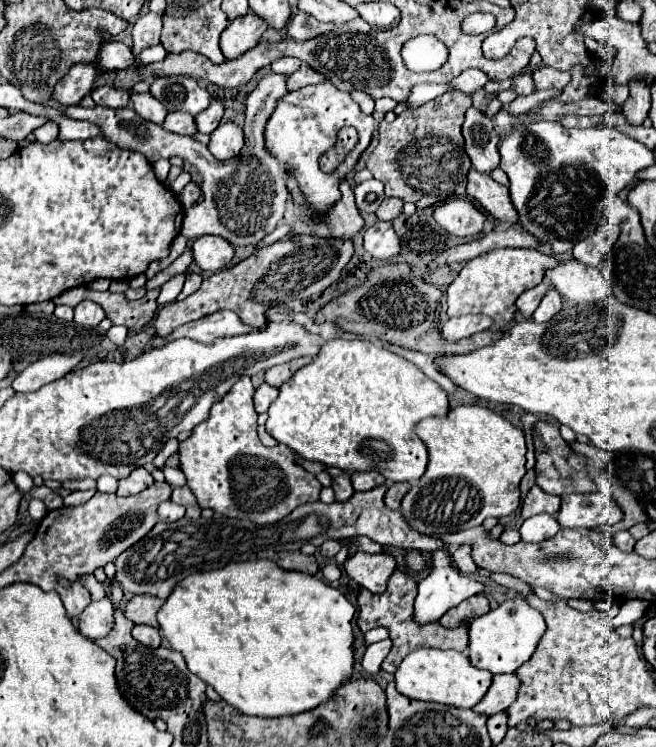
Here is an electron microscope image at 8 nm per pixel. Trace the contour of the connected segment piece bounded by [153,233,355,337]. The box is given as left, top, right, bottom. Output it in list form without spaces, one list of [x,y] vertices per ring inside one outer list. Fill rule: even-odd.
[[[299,233],[291,239],[281,239],[271,245],[265,245],[255,251],[257,255],[251,255],[239,265],[205,277],[201,287],[187,299],[165,305],[155,317],[155,335],[165,337],[171,333],[171,329],[207,317],[221,309],[235,311],[245,325],[261,329],[265,325],[263,315],[269,307],[307,299],[325,291],[333,281],[337,281],[343,267],[351,261],[353,249],[353,239],[321,239],[309,233]]]

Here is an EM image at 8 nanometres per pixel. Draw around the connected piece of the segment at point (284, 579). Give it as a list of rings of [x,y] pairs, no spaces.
[[[253,559],[245,563],[227,563],[225,567],[219,567],[219,569],[187,575],[183,581],[179,581],[179,585],[175,585],[171,595],[165,599],[163,607],[157,613],[157,621],[171,649],[179,651],[185,657],[189,671],[195,673],[207,685],[211,685],[221,695],[223,701],[227,701],[229,705],[235,705],[245,715],[283,717],[283,715],[295,715],[295,713],[303,713],[303,711],[317,707],[319,703],[327,701],[343,681],[351,677],[351,671],[353,671],[353,647],[351,647],[353,645],[353,629],[351,629],[353,613],[355,613],[355,607],[347,601],[347,597],[339,589],[323,583],[321,579],[307,575],[307,573],[291,573],[291,571],[279,569],[275,561]]]

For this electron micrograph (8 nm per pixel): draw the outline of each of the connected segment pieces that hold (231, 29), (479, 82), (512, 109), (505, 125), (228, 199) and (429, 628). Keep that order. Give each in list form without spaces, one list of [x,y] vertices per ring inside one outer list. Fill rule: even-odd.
[[[247,13],[239,19],[229,21],[225,31],[221,33],[223,55],[227,59],[241,57],[245,51],[249,51],[259,41],[265,29],[267,29],[267,23],[255,13]]]
[[[467,69],[463,71],[457,79],[453,79],[453,87],[463,91],[463,93],[472,94],[478,89],[484,87],[489,82],[489,78],[481,69]]]
[[[527,95],[527,97],[517,97],[511,105],[505,105],[505,109],[511,113],[511,117],[515,117],[519,113],[525,113],[525,109],[531,109],[535,103],[537,103],[535,97]]]
[[[500,111],[494,116],[494,122],[496,124],[496,130],[502,135],[508,135],[513,131],[513,126],[511,125],[510,116],[507,111]]]
[[[267,75],[257,89],[247,97],[247,111],[245,111],[245,145],[241,149],[241,155],[229,159],[229,161],[217,161],[211,151],[195,141],[193,137],[187,135],[177,135],[171,131],[165,131],[161,125],[155,125],[151,121],[143,121],[133,109],[109,109],[109,107],[65,107],[63,115],[69,119],[85,119],[101,127],[103,137],[111,143],[115,143],[121,149],[129,151],[139,151],[143,153],[151,163],[159,159],[171,159],[173,155],[179,155],[181,159],[189,161],[197,171],[203,181],[203,203],[193,205],[185,213],[185,223],[181,229],[181,235],[187,239],[199,239],[203,235],[219,235],[233,245],[245,247],[245,245],[255,245],[263,237],[267,237],[283,219],[285,215],[285,205],[289,199],[289,191],[285,187],[285,171],[267,153],[265,141],[263,141],[263,129],[267,125],[267,117],[275,111],[275,105],[279,97],[287,93],[285,87],[287,75]]]
[[[395,569],[395,573],[391,575],[391,579],[387,581],[387,589],[383,593],[371,593],[363,587],[359,587],[359,595],[357,595],[357,605],[359,605],[359,617],[357,617],[357,625],[359,629],[365,633],[369,629],[375,627],[387,627],[389,629],[389,639],[391,639],[392,647],[389,655],[385,657],[381,669],[387,673],[395,673],[399,663],[415,649],[421,647],[433,647],[433,649],[455,649],[455,651],[465,651],[469,645],[469,637],[467,637],[467,621],[463,621],[463,625],[457,625],[455,629],[443,629],[443,625],[439,625],[439,621],[427,623],[427,625],[419,625],[413,619],[413,601],[417,597],[417,581],[405,571],[405,569]]]

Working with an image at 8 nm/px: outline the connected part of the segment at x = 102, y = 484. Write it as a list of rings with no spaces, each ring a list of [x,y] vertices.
[[[103,475],[97,479],[97,491],[105,491],[105,493],[115,493],[117,491],[117,479],[111,475]]]

